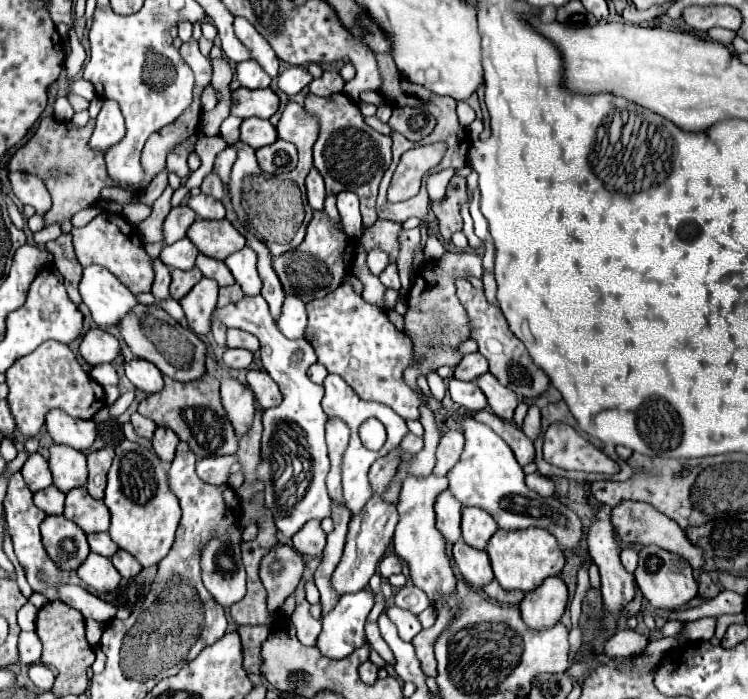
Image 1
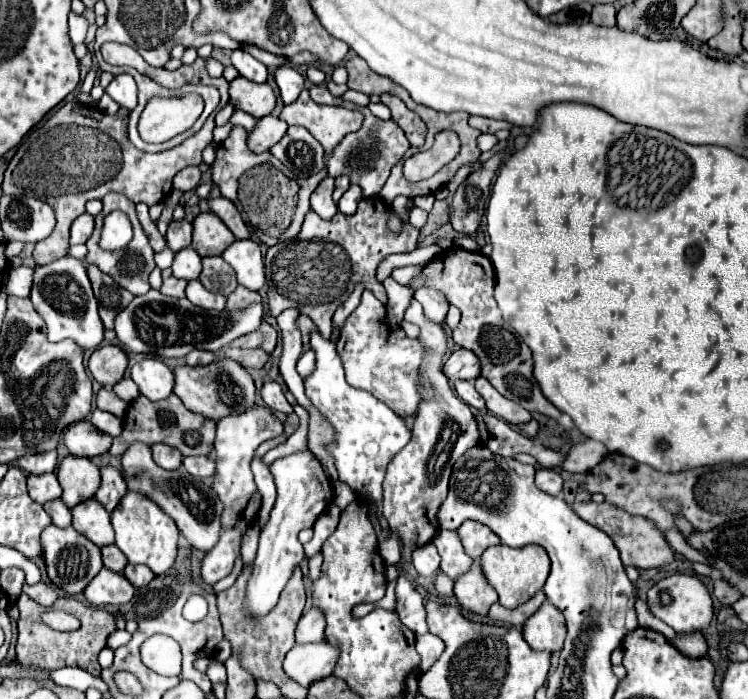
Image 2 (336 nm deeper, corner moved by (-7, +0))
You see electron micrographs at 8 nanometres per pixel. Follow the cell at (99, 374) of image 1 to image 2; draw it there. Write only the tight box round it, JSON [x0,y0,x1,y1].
[113,377,139,403]

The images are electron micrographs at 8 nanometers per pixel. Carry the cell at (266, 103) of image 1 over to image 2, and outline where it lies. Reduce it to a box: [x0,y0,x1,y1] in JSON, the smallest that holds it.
[229,77,275,119]

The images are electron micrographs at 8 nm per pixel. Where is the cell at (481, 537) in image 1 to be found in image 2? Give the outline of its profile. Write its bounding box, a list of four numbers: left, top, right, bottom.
[457,521,501,561]

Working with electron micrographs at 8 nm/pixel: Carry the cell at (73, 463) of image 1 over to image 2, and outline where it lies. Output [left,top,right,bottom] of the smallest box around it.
[57,457,99,509]

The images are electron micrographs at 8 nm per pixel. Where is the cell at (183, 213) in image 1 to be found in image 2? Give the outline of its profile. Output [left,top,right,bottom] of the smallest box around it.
[167,219,193,251]

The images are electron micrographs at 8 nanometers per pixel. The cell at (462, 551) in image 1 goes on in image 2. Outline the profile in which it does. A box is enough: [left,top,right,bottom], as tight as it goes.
[455,561,497,615]

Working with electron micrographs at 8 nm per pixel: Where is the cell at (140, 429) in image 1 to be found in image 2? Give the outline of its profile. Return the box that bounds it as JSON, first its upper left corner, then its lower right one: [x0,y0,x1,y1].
[123,443,223,553]

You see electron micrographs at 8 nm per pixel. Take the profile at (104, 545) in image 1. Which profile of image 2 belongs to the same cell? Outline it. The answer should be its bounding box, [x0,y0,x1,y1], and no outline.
[101,545,127,573]

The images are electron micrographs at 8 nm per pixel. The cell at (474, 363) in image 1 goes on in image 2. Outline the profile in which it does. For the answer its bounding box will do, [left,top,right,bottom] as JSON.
[443,349,481,381]

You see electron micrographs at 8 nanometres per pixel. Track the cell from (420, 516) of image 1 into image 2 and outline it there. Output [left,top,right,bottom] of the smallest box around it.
[417,633,443,671]

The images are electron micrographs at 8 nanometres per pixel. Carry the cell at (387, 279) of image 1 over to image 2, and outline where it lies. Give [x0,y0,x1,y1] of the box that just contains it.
[407,247,561,419]

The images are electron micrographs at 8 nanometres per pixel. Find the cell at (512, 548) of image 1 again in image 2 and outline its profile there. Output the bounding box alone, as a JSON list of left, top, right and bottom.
[481,545,549,609]

